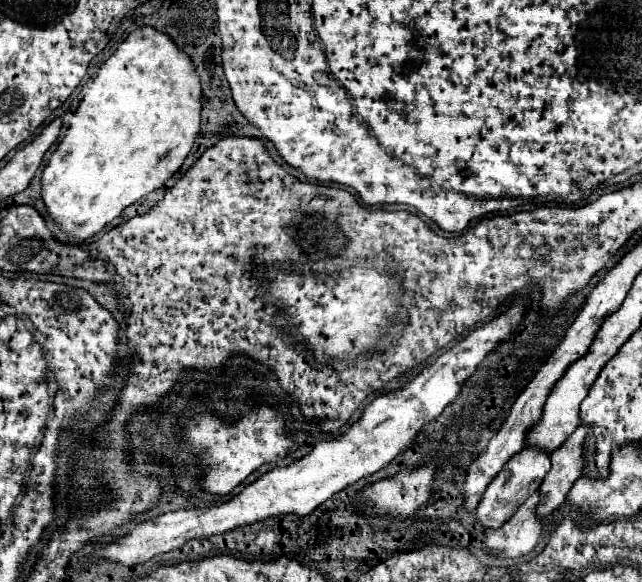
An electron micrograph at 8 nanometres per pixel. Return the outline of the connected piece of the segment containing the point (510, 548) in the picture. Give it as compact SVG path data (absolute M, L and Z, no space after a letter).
M536 490L502 528L484 532L484 548L492 554L516 558L536 548L542 532L542 518L536 514L540 490Z

